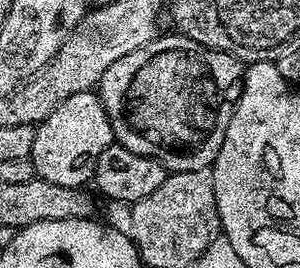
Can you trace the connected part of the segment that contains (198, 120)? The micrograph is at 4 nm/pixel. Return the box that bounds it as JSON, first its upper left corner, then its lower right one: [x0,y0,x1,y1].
[96,35,244,173]

